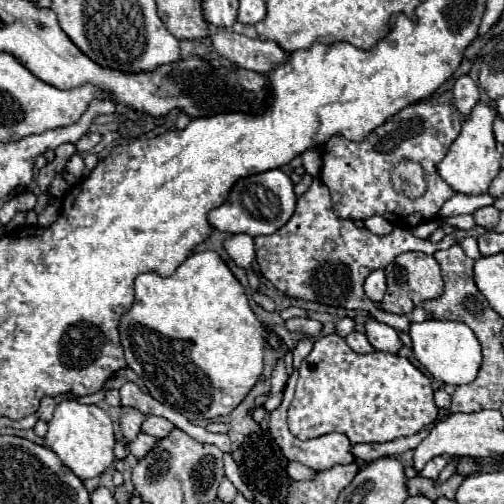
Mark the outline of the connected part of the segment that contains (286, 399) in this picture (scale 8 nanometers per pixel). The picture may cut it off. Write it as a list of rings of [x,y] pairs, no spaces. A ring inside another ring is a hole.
[[[305,337],[305,339],[301,339],[301,341],[297,343],[297,347],[295,347],[295,351],[293,351],[293,373],[291,373],[291,377],[289,377],[289,381],[287,381],[287,387],[285,387],[285,393],[283,393],[283,401],[281,401],[281,405],[279,405],[275,411],[269,413],[269,433],[271,433],[271,437],[275,439],[275,443],[279,445],[281,453],[283,453],[289,461],[303,463],[305,467],[309,467],[309,469],[313,469],[313,471],[323,471],[323,469],[329,469],[329,467],[333,467],[333,465],[337,465],[337,463],[349,463],[349,461],[353,461],[355,457],[353,457],[353,453],[351,453],[351,443],[349,443],[349,439],[347,439],[345,435],[341,435],[341,433],[327,433],[327,435],[315,437],[315,439],[311,439],[311,441],[301,441],[301,439],[297,439],[295,435],[291,435],[289,429],[287,429],[287,407],[289,407],[289,403],[291,403],[291,399],[293,399],[293,389],[295,389],[295,383],[297,383],[297,377],[299,377],[297,369],[299,369],[299,365],[301,365],[301,361],[309,355],[311,349],[313,349],[313,341],[311,341],[309,337]]]

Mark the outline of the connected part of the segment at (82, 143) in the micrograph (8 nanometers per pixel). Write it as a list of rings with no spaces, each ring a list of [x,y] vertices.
[[[87,133],[85,137],[81,137],[81,139],[77,141],[75,147],[77,147],[79,153],[85,153],[85,151],[91,151],[99,141],[101,141],[101,135],[99,135],[99,133]]]

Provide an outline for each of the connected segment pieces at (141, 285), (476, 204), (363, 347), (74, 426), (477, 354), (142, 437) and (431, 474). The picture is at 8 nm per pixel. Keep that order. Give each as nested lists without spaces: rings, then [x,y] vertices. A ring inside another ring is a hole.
[[[201,251],[201,253],[193,253],[189,255],[173,275],[169,277],[161,277],[157,273],[145,273],[139,275],[135,279],[135,303],[131,305],[129,311],[123,313],[121,321],[119,321],[119,335],[121,335],[121,347],[125,351],[125,361],[127,367],[131,371],[135,371],[141,381],[145,383],[149,395],[157,401],[161,401],[163,405],[169,405],[181,413],[187,415],[189,421],[203,421],[205,419],[213,419],[213,417],[221,417],[231,413],[241,401],[243,397],[251,391],[251,387],[255,385],[255,381],[259,379],[259,375],[263,373],[263,347],[265,347],[265,339],[263,339],[263,325],[257,321],[255,313],[249,307],[249,299],[245,295],[243,285],[235,279],[235,275],[231,273],[231,269],[225,265],[225,261],[215,253],[215,251]]]
[[[457,193],[453,199],[445,201],[445,205],[441,207],[441,219],[445,217],[451,217],[451,215],[463,215],[463,213],[475,213],[477,209],[481,207],[487,207],[487,205],[493,205],[495,197],[491,197],[489,193],[483,193],[483,195],[463,195],[463,193]]]
[[[359,331],[349,333],[349,335],[345,337],[345,341],[347,341],[347,345],[349,345],[355,353],[359,353],[359,355],[365,355],[365,353],[371,353],[371,351],[373,351],[371,343],[367,341],[367,337],[365,337],[363,333],[359,333]]]
[[[75,399],[61,401],[53,413],[53,419],[49,421],[49,431],[45,435],[45,445],[57,453],[57,457],[79,477],[99,477],[105,469],[109,469],[115,461],[113,445],[113,423],[109,415],[97,407],[97,405],[83,405]]]
[[[439,319],[411,323],[409,335],[413,341],[413,355],[437,381],[449,385],[465,385],[477,377],[481,365],[481,345],[465,323]]]
[[[139,433],[139,437],[133,441],[133,443],[129,443],[129,451],[137,457],[137,459],[143,459],[155,445],[157,445],[157,437],[153,437],[153,435],[147,435],[147,433]]]
[[[433,457],[427,465],[425,465],[425,469],[423,471],[419,471],[419,475],[423,475],[423,477],[429,477],[429,479],[437,479],[437,475],[445,469],[445,465],[449,463],[449,459],[447,457]]]

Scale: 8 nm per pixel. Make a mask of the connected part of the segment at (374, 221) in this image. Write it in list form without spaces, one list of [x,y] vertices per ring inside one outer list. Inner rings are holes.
[[[369,217],[363,223],[371,233],[377,233],[377,235],[387,235],[393,229],[393,225],[389,225],[389,221],[385,221],[383,217]]]

